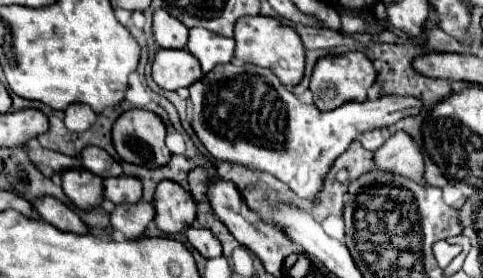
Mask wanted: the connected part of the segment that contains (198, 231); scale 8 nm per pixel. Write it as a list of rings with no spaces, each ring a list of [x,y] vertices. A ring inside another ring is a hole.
[[[189,226],[185,232],[189,244],[203,256],[203,258],[217,258],[221,256],[221,242],[205,228]]]

